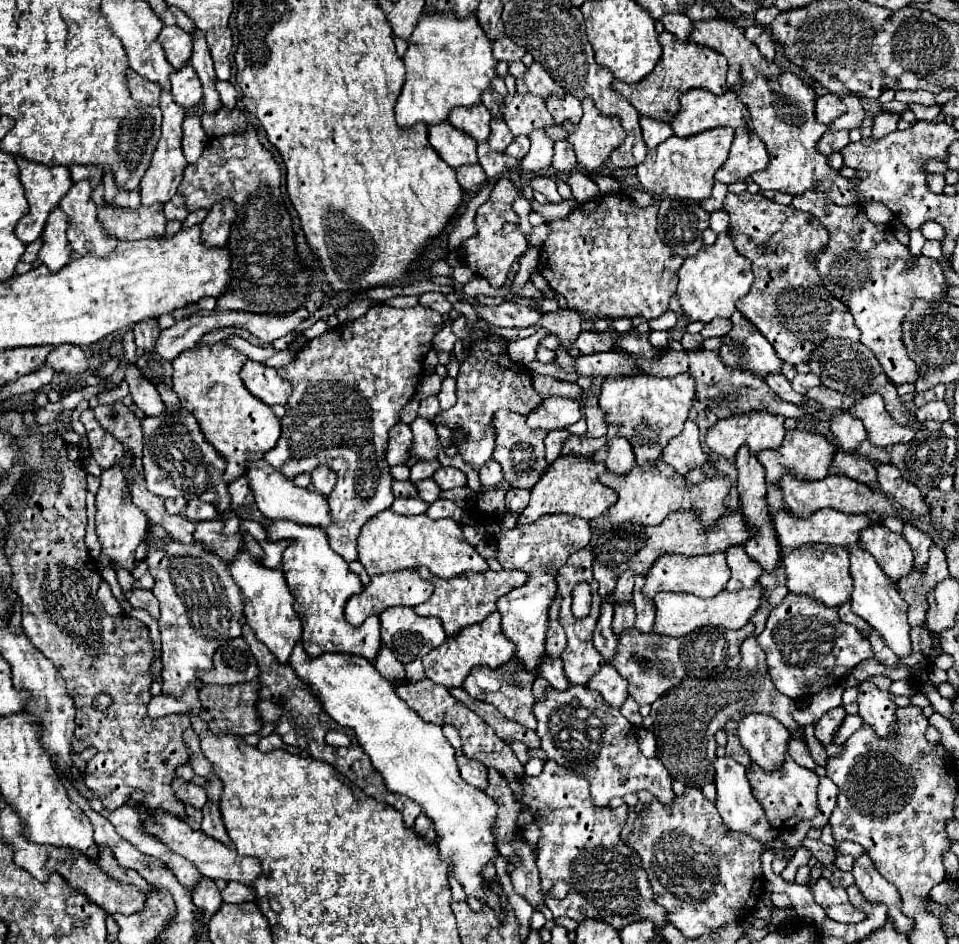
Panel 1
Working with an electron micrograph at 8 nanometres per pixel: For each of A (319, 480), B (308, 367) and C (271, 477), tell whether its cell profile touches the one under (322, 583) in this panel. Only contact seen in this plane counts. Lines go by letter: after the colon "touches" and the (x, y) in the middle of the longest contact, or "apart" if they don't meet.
A: apart
B: touches (335, 550)
C: touches (299, 524)

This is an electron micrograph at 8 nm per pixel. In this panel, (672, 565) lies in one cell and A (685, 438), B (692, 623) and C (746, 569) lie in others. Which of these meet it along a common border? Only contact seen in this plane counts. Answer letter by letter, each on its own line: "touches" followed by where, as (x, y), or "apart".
A: apart
B: touches (688, 591)
C: touches (728, 569)

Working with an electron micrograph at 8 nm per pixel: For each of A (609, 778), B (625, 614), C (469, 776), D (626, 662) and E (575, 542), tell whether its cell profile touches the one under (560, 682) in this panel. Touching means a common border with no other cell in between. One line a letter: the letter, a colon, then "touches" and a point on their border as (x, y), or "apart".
A: touches (560, 690)
B: apart
C: apart
D: apart
E: touches (540, 665)

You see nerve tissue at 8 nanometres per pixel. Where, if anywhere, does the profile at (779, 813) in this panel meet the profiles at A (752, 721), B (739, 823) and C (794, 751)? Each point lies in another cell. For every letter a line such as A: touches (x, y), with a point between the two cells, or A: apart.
A: touches (766, 770)
B: touches (759, 803)
C: touches (800, 764)

